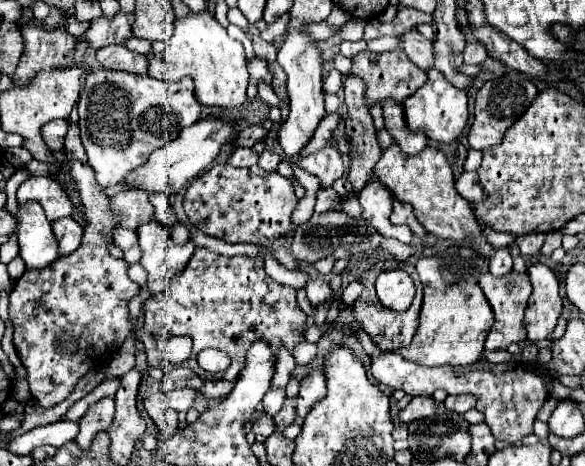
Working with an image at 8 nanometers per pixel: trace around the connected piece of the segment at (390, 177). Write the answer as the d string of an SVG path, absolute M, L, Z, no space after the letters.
M391 144L383 150L379 162L373 166L373 174L397 196L397 200L407 202L415 208L415 216L419 224L445 240L463 240L475 238L481 234L481 228L473 216L471 204L455 190L455 176L443 152L433 146L425 146L417 156L409 156L399 150L399 146Z

